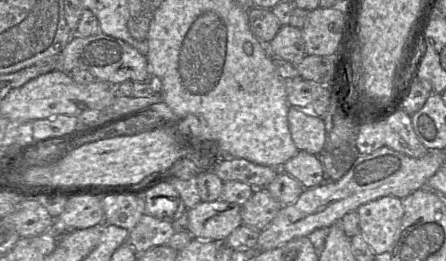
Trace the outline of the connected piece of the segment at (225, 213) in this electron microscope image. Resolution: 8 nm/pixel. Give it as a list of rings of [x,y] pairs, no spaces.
[[[222,200],[200,202],[186,211],[193,239],[224,243],[242,225],[241,206]]]

